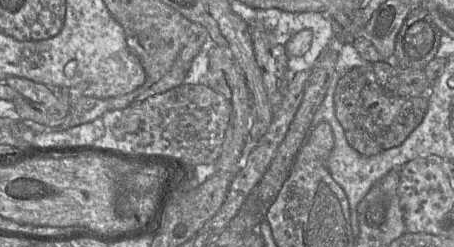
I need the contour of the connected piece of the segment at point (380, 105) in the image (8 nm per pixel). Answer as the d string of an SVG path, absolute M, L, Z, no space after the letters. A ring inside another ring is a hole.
M352 68L339 78L334 94L335 115L348 143L364 156L376 155L399 146L422 122L428 108L428 95L402 97L387 93L369 82L363 68Z

